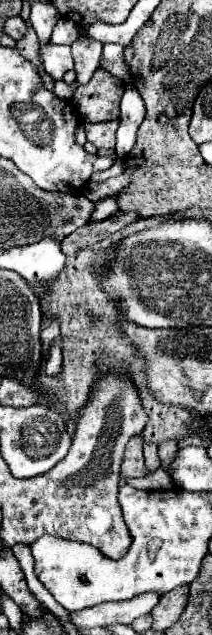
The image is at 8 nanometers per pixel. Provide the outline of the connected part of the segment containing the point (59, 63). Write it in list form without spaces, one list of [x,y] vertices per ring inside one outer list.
[[[48,41],[44,47],[40,47],[38,57],[44,71],[55,80],[62,79],[64,73],[72,69],[72,55],[68,45],[56,45]]]

